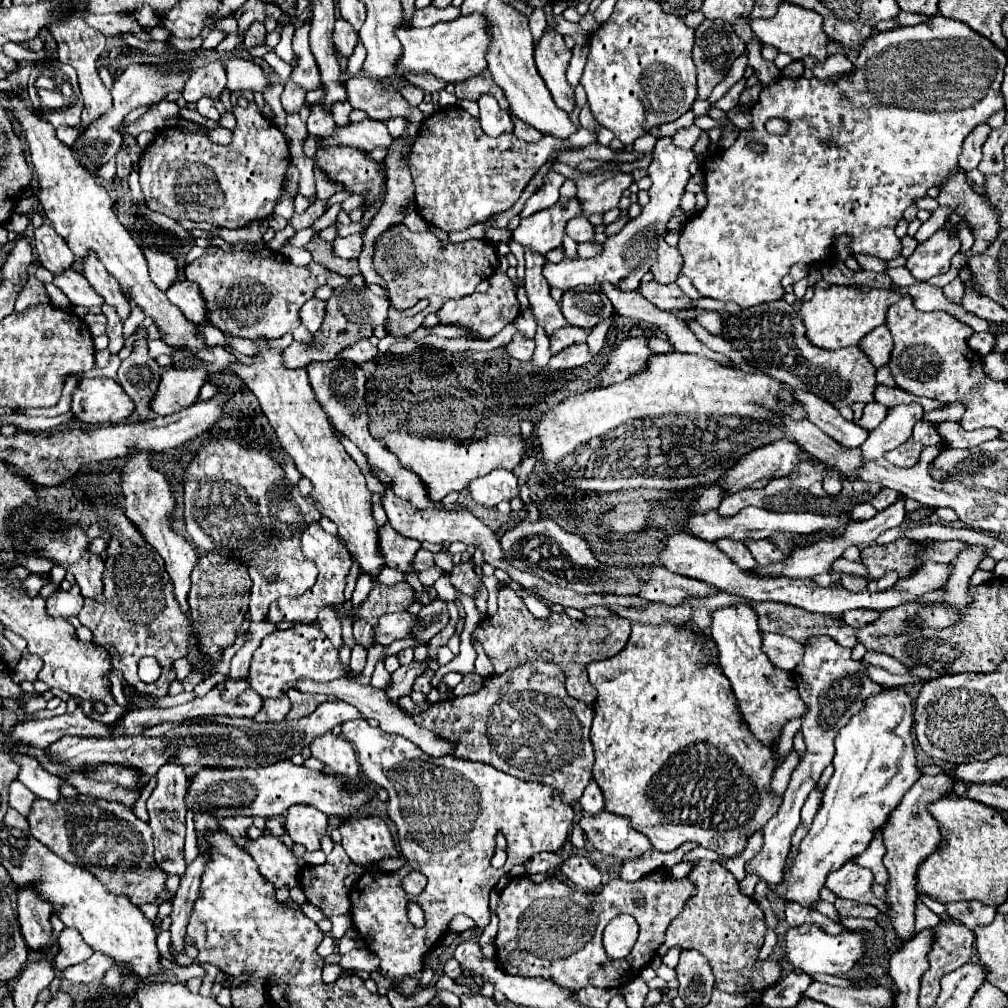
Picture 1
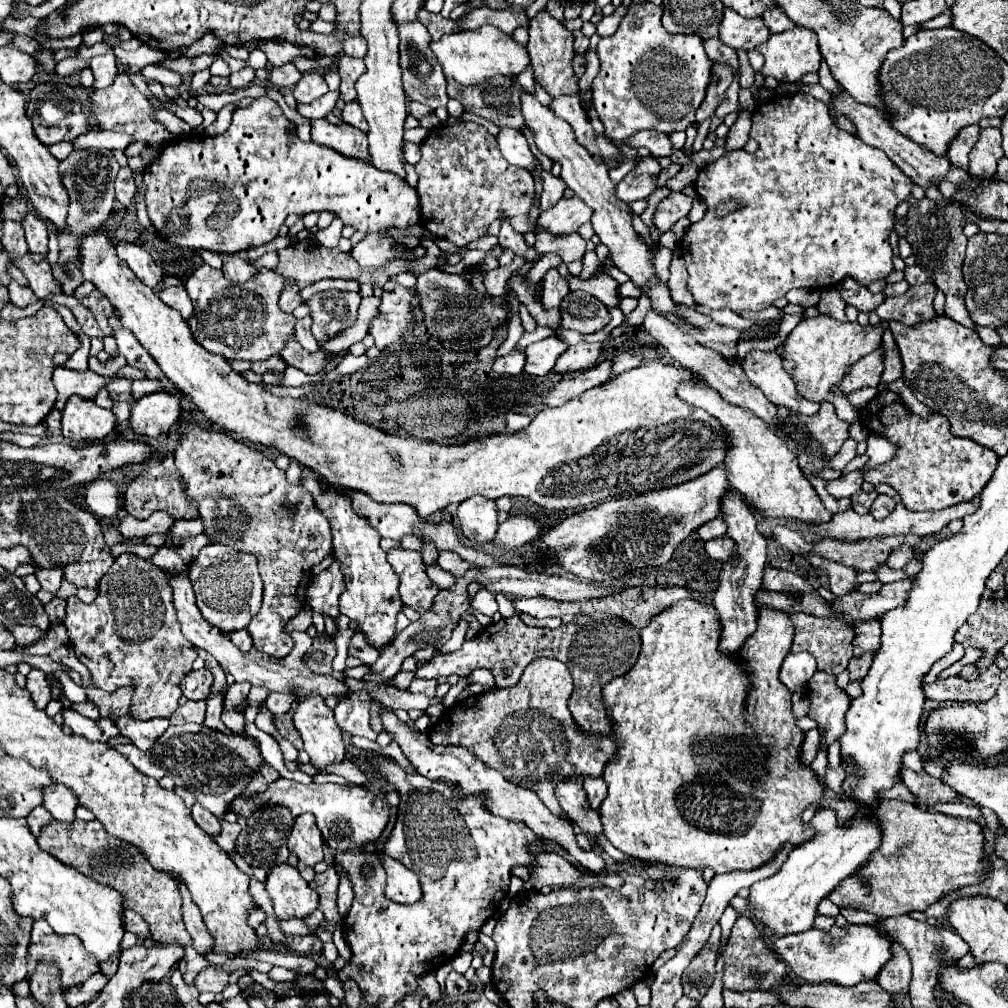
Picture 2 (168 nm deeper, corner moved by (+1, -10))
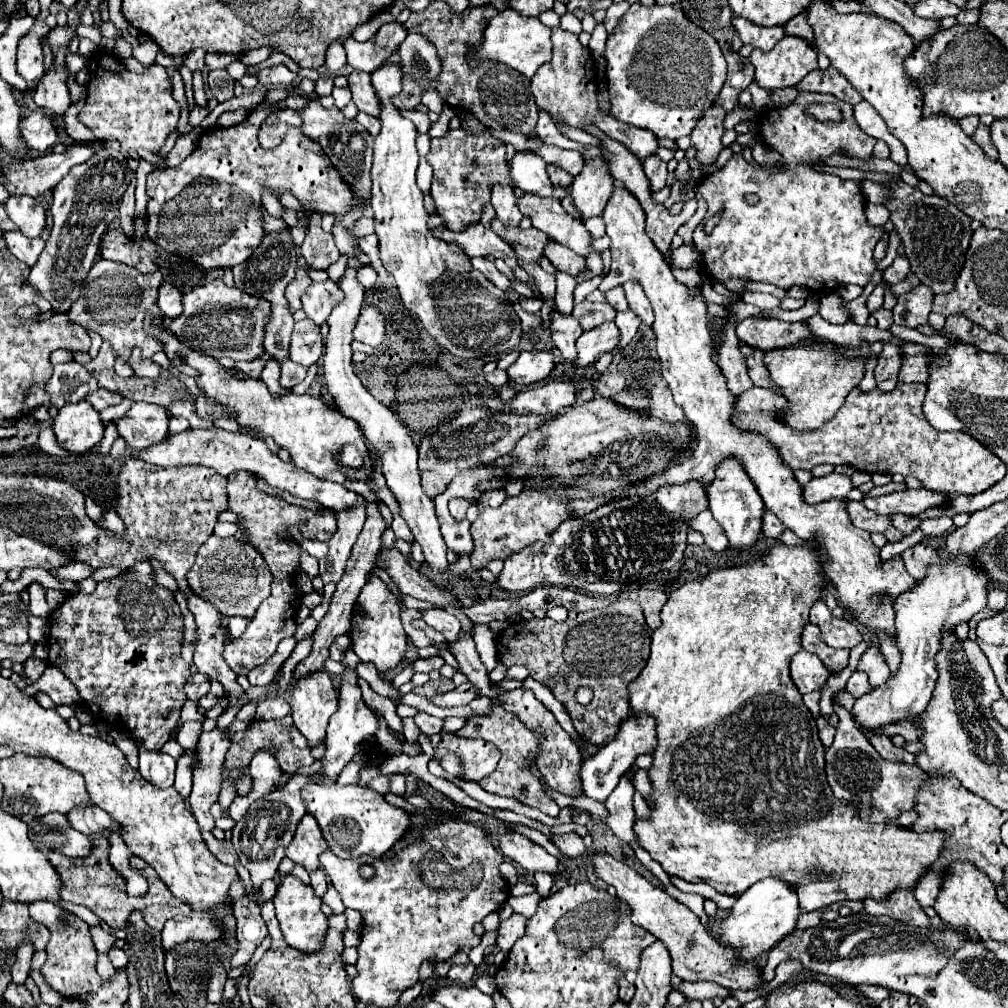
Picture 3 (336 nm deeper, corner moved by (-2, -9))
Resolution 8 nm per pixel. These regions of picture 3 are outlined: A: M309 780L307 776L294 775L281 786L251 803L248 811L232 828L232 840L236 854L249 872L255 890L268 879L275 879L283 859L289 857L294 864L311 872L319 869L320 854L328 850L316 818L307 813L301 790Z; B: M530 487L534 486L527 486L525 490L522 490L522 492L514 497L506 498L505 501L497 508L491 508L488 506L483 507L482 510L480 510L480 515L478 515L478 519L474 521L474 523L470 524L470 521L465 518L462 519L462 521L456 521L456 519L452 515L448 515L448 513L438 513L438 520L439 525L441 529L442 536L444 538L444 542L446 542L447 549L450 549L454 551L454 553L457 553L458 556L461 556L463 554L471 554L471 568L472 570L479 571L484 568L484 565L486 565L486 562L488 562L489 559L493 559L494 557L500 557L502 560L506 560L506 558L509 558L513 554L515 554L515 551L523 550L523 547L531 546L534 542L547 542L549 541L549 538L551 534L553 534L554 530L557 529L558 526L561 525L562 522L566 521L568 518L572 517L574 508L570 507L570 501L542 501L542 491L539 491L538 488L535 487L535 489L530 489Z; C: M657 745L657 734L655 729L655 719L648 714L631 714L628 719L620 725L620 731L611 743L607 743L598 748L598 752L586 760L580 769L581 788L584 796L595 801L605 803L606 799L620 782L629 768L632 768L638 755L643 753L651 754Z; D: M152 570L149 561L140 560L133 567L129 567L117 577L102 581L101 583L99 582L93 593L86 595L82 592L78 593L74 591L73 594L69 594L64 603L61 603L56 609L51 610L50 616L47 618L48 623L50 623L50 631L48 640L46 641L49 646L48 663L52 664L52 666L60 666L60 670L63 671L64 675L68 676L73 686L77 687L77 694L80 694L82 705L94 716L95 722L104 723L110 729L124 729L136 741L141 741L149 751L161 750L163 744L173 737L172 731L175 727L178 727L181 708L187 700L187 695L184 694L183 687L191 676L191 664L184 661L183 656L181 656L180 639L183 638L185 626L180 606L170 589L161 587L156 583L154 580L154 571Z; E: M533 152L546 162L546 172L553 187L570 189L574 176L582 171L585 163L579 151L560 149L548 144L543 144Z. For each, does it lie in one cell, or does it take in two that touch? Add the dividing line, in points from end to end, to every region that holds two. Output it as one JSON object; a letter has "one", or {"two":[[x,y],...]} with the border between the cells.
{"A":{"two":[[306,812],[299,820],[293,837],[285,848],[286,856]]},"B":{"two":[[471,524],[469,528],[472,538],[471,554]]},"C":"one","D":"one","E":{"two":[[547,165],[559,166],[573,176]]}}

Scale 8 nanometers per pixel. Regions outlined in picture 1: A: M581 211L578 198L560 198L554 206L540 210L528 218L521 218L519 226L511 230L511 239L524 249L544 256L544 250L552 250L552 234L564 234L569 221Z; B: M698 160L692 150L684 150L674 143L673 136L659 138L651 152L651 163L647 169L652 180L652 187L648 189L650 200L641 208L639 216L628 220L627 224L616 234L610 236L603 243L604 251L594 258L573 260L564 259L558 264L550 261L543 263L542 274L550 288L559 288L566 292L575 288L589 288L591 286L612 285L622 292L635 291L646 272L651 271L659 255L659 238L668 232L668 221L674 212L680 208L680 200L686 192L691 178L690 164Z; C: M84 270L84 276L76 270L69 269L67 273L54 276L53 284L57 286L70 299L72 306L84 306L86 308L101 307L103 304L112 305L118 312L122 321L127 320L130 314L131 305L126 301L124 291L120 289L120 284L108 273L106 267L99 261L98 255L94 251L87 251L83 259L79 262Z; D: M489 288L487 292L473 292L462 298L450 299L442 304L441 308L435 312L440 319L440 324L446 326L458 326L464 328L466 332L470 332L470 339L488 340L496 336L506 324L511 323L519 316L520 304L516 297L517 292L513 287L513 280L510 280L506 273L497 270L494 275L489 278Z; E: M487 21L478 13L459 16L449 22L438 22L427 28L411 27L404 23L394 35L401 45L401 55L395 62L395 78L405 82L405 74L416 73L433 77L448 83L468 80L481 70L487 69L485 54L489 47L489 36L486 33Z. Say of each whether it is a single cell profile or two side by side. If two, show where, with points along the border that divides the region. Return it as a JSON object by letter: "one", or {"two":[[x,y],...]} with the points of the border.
{"A":"one","B":"one","C":{"two":[[84,275],[86,280],[105,301]]},"D":"one","E":"one"}

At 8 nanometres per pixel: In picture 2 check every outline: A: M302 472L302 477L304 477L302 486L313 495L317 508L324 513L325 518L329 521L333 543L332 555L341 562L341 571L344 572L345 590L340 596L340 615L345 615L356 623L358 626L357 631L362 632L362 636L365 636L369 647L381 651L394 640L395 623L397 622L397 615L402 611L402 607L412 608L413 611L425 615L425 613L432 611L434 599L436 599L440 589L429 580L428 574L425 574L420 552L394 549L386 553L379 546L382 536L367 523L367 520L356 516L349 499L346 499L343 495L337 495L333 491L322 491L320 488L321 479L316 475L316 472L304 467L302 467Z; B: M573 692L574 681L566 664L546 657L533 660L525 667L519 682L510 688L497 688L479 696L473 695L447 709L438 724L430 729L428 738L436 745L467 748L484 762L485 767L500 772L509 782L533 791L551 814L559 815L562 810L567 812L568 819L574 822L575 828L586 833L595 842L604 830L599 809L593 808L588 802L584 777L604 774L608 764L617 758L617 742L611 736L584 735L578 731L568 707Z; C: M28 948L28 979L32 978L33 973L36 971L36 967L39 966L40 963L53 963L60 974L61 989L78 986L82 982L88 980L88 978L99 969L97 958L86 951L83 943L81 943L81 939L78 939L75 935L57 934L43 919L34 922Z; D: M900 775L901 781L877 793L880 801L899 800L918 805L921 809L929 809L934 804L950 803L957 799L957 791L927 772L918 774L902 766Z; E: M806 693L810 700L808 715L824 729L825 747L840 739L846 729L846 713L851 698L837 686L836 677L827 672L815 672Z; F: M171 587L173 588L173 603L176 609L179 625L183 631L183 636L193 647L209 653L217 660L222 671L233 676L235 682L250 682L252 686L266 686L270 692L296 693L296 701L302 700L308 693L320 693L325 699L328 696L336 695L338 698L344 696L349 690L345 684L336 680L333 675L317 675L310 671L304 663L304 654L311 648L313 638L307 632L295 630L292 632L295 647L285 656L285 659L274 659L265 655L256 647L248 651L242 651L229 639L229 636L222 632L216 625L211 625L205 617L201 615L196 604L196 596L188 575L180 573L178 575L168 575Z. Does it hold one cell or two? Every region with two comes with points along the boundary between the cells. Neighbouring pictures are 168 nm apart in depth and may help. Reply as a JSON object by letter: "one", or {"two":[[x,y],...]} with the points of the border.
{"A":{"two":[[387,553],[387,561],[397,576],[397,589],[404,605]]},"B":{"two":[[583,777],[580,775],[567,776],[553,788],[553,794],[562,809]]},"C":"one","D":{"two":[[901,780],[914,795],[918,804]]},"E":"one","F":"one"}

